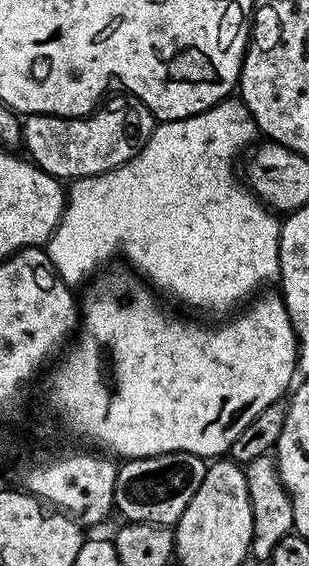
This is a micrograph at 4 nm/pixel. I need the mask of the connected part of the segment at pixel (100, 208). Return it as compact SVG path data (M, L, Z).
M224 100L188 118L178 118L172 122L159 122L156 125L155 131L149 136L147 143L141 148L141 152L137 152L137 156L133 156L115 170L110 170L97 176L89 176L88 178L77 178L70 183L71 190L69 186L65 194L65 205L61 220L57 224L57 228L51 233L51 239L45 244L49 260L53 260L57 272L66 280L68 286L75 288L78 287L78 282L84 281L83 283L86 283L96 271L103 268L98 268L98 266L105 265L110 258L115 258L118 254L124 254L136 266L134 269L156 291L164 290L165 293L172 294L175 298L180 298L185 305L192 306L195 310L208 310L211 314L223 314L226 310L232 309L231 311L234 311L236 309L234 306L238 302L244 301L243 303L246 303L252 295L266 287L263 286L266 282L272 281L274 283L278 279L280 219L268 207L264 206L240 179L240 183L235 179L235 157L243 149L246 151L256 141L256 139L254 140L254 138L257 138L255 121L251 118L251 113L248 112L247 106L243 101L231 101Z

